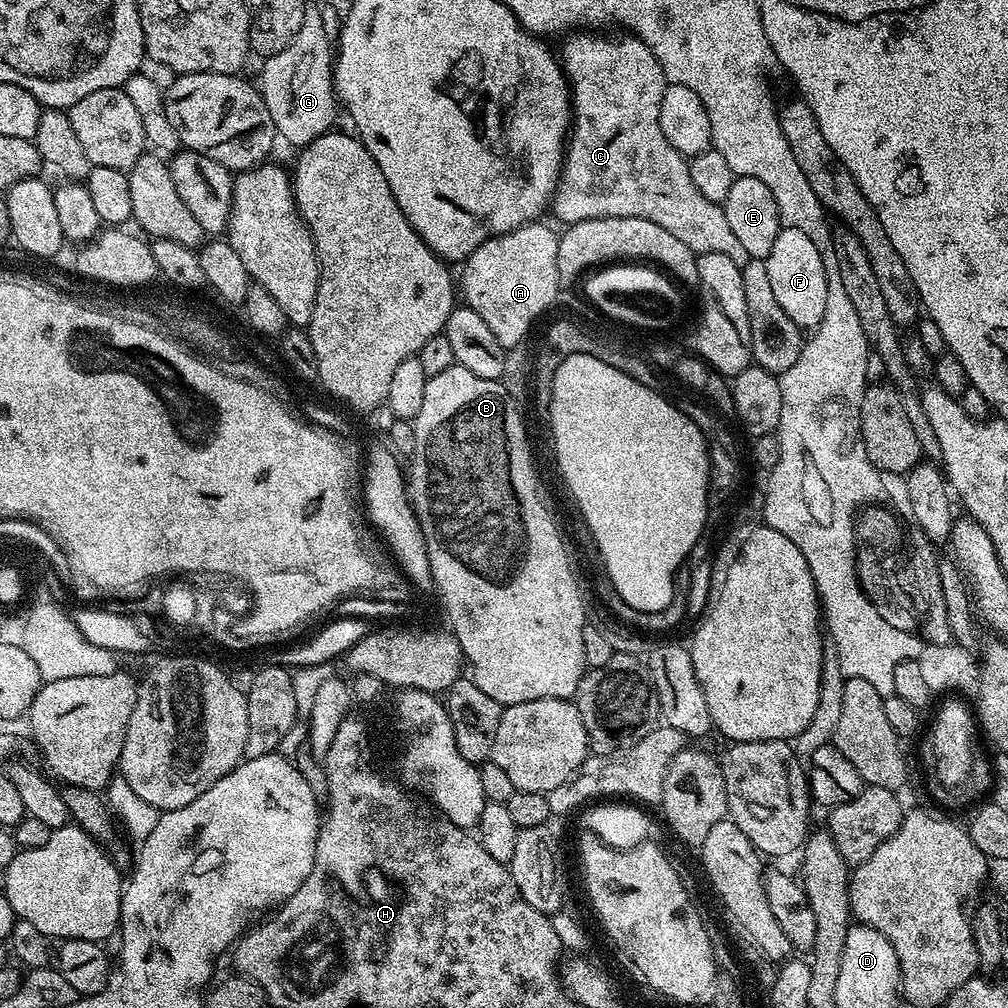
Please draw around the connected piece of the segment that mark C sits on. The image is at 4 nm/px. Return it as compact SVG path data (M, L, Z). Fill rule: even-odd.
M576 30L571 34L565 35L568 36L564 40L564 45L561 48L558 48L558 59L564 69L564 75L568 77L570 81L570 95L572 98L572 119L570 121L570 131L568 134L568 139L566 141L566 147L564 150L564 164L560 167L560 177L558 178L558 182L556 183L556 189L554 190L554 194L552 195L552 203L550 205L550 212L553 212L554 215L557 216L558 219L561 220L561 225L567 226L569 224L577 224L578 222L582 222L583 220L589 220L590 218L646 218L646 222L655 222L656 225L662 226L662 230L666 230L669 234L674 234L674 238L678 238L683 242L684 245L690 246L690 250L697 254L702 252L709 252L710 254L726 254L726 258L731 258L736 264L741 266L749 263L750 257L748 256L745 247L741 245L741 240L737 239L737 235L730 230L730 225L726 222L726 214L724 213L723 207L719 204L715 204L714 202L710 202L710 198L705 198L701 193L699 193L698 189L694 187L694 181L690 178L690 170L688 169L688 160L686 157L680 153L678 150L674 148L666 140L663 136L661 123L659 122L659 108L662 106L662 98L663 92L666 87L666 81L664 79L664 71L662 70L662 66L658 62L658 58L654 58L654 54L648 47L646 47L642 41L639 40L638 37L631 34L619 34L620 36L591 36L591 31L588 30Z

